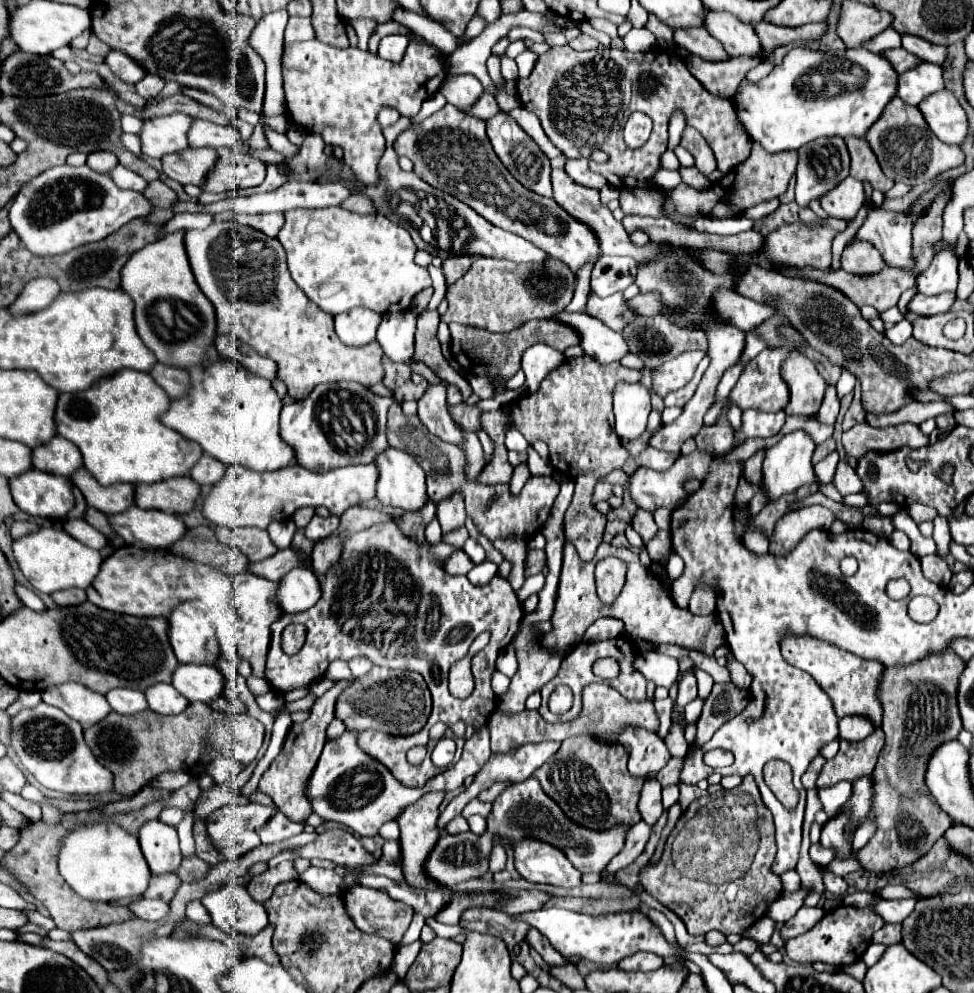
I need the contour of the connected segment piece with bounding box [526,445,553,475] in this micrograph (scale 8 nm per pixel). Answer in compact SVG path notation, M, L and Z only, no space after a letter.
M529 445L526 450L527 455L529 455L529 461L527 461L527 465L529 465L529 471L531 471L531 475L551 475L553 473L553 467L551 467L551 463L547 461L547 459L541 459L539 455L537 455L537 451Z

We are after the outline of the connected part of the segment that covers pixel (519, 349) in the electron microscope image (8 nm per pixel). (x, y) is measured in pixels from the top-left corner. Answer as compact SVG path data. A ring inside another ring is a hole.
M553 319L527 321L509 333L491 333L469 325L449 325L449 329L451 329L451 353L463 365L463 369L469 371L471 365L475 367L477 373L493 379L511 379L521 369L521 355L529 345L545 343L557 351L565 351L571 345L579 345L579 335L575 335L571 327L563 327L563 323L555 323Z

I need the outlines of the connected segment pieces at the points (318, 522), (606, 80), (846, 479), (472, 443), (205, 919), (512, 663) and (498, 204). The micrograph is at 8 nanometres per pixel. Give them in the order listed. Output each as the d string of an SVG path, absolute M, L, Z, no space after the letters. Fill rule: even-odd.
M315 514L304 529L305 536L312 541L327 537L339 526L339 517L334 515L334 520L326 520Z
M569 45L563 47L551 47L547 53L539 55L535 61L535 67L527 79L517 79L517 95L521 99L521 105L529 111L533 111L541 125L545 135L551 139L555 147L559 147L567 157L591 157L595 149L601 149L609 153L607 163L593 163L591 167L601 173L609 185L613 187L653 187L651 177L661 167L659 157L667 149L667 123L675 109L681 109L687 113L687 125L696 127L711 147L717 169L723 173L743 163L751 153L751 139L747 139L747 133L739 123L735 123L735 111L731 107L729 99L721 99L705 91L705 87L689 73L685 59L673 55L665 49L645 51L645 53L631 53L625 49L603 49L603 51L573 51ZM633 111L643 111L653 119L653 133L649 141L643 147L629 149L623 141L623 125L627 117Z
M839 461L839 469L837 469L837 475L835 475L835 483L839 493L843 495L851 495L851 493L859 493L863 491L863 481L857 477L855 469L851 465L847 465L845 461Z
M461 429L461 431L463 431L463 451L465 451L465 459L467 459L465 475L467 475L469 481L473 481L479 475L479 471L485 463L485 457L483 457L483 449L481 449L477 435L469 433L465 429Z
M191 901L191 903L187 905L187 919L193 921L193 923L197 923L197 925L207 925L207 923L211 923L211 919L209 919L209 915L207 915L207 909L201 905L201 901Z
M505 647L505 649L499 653L499 659L497 659L497 671L505 673L507 677L513 677L513 675L517 673L517 657L515 657L513 647Z
M445 105L423 123L405 129L395 139L393 149L397 155L409 157L415 165L415 173L431 183L431 187L455 195L495 227L527 239L551 257L565 261L573 271L599 257L599 245L589 227L571 219L571 215L553 199L521 187L521 183L503 167L485 135L485 121L469 117L453 105Z

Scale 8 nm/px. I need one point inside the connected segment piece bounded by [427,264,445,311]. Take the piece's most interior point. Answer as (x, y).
(436, 274)

